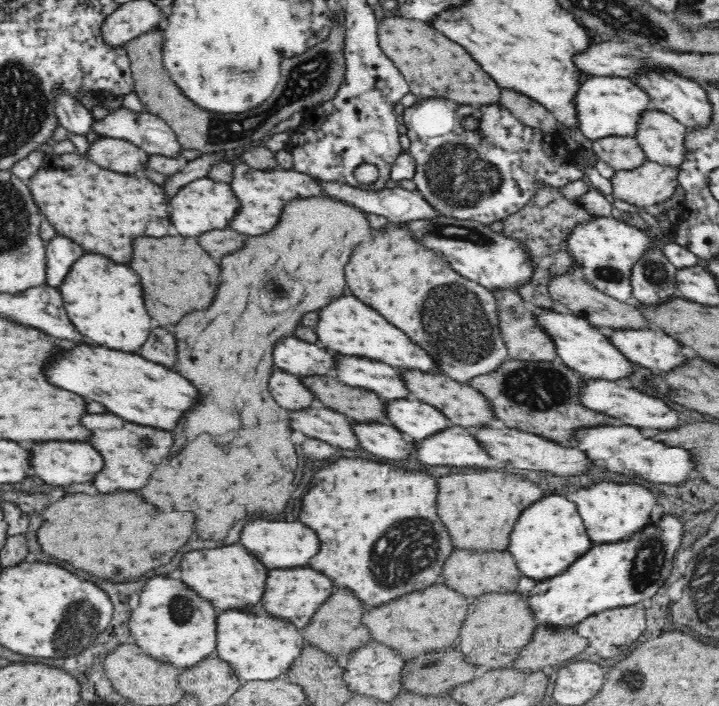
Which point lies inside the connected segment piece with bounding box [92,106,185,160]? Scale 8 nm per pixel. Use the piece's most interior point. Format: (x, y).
(153, 134)

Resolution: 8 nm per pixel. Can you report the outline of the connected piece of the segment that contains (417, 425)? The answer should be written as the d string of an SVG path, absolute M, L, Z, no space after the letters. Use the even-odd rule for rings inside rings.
M421 400L390 402L388 416L394 420L396 428L420 442L446 430L452 424L439 408Z

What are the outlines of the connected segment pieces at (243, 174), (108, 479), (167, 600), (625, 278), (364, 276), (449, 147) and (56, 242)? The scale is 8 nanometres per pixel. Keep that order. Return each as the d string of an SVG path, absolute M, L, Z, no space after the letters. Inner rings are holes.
M244 159L236 164L234 178L229 184L232 184L231 187L236 193L236 198L240 198L240 204L242 204L242 210L236 216L236 220L230 224L230 228L234 228L236 232L242 232L242 234L248 234L248 236L262 236L262 234L268 234L270 230L274 230L274 226L278 226L278 222L280 222L280 216L282 216L286 204L290 204L292 200L328 196L323 184L309 174L298 172L294 168L290 170L282 168L256 170Z
M88 414L84 418L90 430L94 430L92 444L106 458L106 468L96 476L94 484L100 492L118 492L118 490L140 490L148 484L150 474L156 466L170 454L174 436L164 430L146 428L138 424L130 424L114 414Z
M154 576L146 584L150 586L150 596L140 598L138 608L134 608L130 616L130 630L136 636L138 646L146 654L166 660L178 669L204 660L214 650L216 610L190 592L190 588L180 580Z
M598 217L594 222L580 224L572 230L568 249L578 261L575 270L585 281L618 300L632 301L632 270L644 255L657 248L656 243L644 230L616 218Z
M391 221L374 230L370 242L360 242L354 246L350 262L346 266L346 280L354 296L376 308L386 320L408 332L424 350L432 352L440 362L442 370L452 379L468 383L478 376L487 375L496 370L504 361L510 359L508 347L500 330L498 304L490 289L470 280L458 271L444 254L426 248L420 240L414 238L412 229L406 223Z
M424 98L405 108L400 121L405 124L411 142L408 152L416 159L417 170L412 180L422 196L444 216L490 225L524 208L539 194L540 188L560 188L584 178L574 162L551 143L545 131L524 124L501 103L474 108L452 104L442 98ZM464 118L474 118L482 134L476 136L466 129L462 124Z
M54 236L48 240L46 256L48 256L48 285L58 290L59 284L64 280L66 272L70 270L72 262L84 254L80 244L76 244L68 236Z

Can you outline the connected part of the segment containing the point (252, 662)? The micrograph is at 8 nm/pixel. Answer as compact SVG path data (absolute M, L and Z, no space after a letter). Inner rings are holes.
M254 606L250 612L238 612L228 610L226 614L218 616L218 654L222 660L230 662L234 674L242 680L274 680L274 676L282 676L292 666L292 658L302 652L302 646L280 646L280 644L298 644L300 634L294 630L294 626L286 626L260 610L260 606Z

